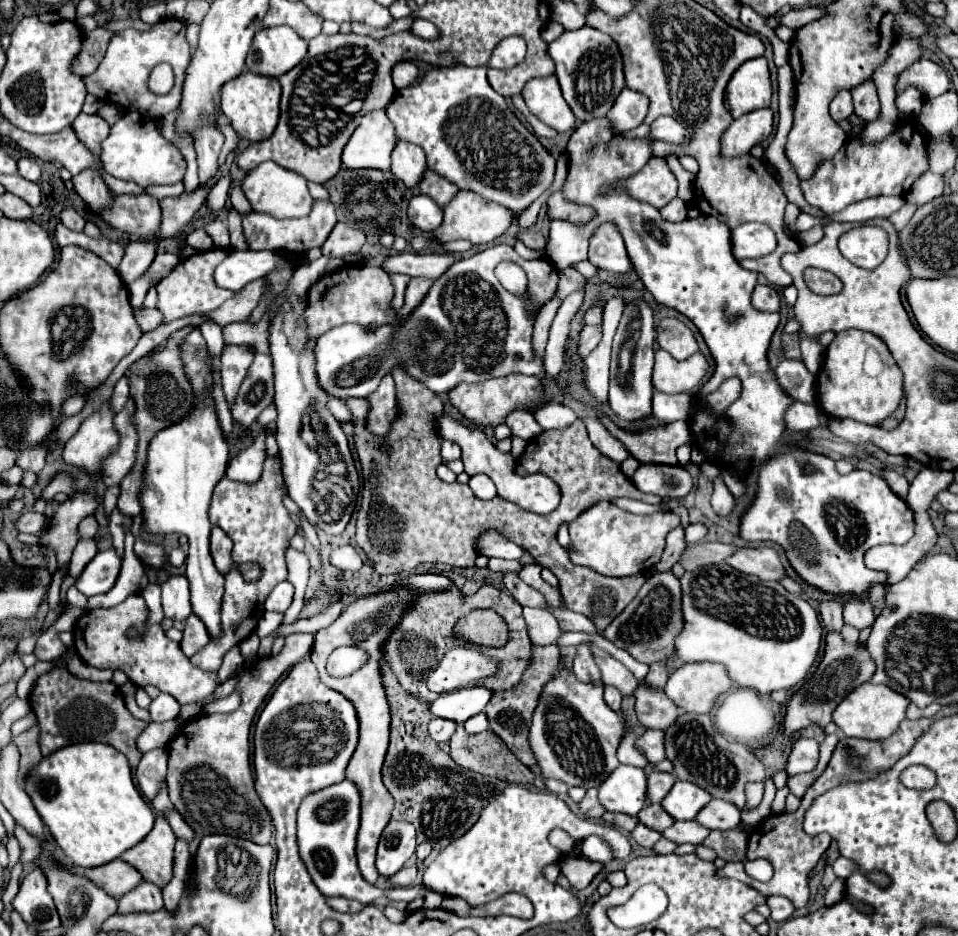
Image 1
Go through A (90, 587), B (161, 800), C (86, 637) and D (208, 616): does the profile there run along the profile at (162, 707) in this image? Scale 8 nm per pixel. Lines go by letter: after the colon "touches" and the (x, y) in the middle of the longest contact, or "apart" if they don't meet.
A: apart
B: apart
C: touches (171, 695)
D: apart

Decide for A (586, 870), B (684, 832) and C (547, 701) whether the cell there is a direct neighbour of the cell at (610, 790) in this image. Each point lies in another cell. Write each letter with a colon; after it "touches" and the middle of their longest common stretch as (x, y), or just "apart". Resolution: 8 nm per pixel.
A: apart
B: apart
C: touches (608, 775)

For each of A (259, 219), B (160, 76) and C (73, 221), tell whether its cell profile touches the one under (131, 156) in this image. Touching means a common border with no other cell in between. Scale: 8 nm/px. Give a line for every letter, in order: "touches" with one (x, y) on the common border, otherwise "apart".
A: apart
B: apart
C: apart

